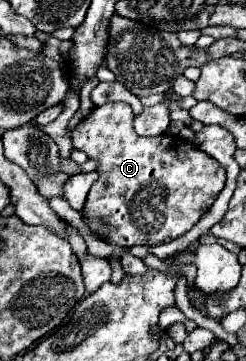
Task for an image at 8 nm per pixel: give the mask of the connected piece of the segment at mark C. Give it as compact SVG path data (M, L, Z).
M106 103L102 107L96 107L72 131L72 145L84 151L88 159L98 161L98 179L92 185L80 215L84 217L92 235L106 243L122 247L160 245L184 235L200 221L206 209L212 207L226 183L226 169L204 151L198 151L194 143L182 141L180 137L172 135L138 135L132 127L132 109L128 103Z

